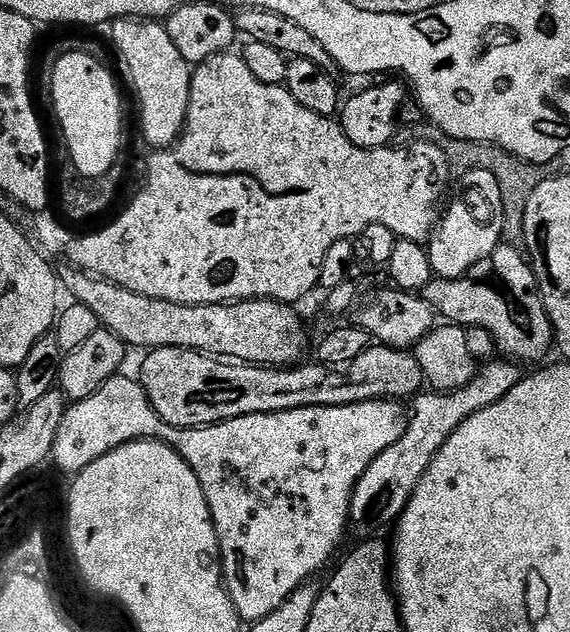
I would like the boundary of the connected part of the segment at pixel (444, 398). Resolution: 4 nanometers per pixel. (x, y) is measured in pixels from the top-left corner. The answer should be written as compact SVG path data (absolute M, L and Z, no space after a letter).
M495 358L483 363L475 371L468 386L458 388L455 392L426 390L413 397L404 434L392 442L388 450L381 452L372 466L368 466L368 470L364 470L360 482L356 482L354 493L350 495L349 527L353 535L355 532L358 538L370 538L381 533L378 532L381 528L389 529L408 506L420 478L424 478L428 466L432 466L432 458L436 458L444 442L452 438L456 426L460 426L460 422L468 422L472 414L488 410L492 402L500 402L500 398L504 398L512 386L521 382L523 375L523 369L517 363Z

